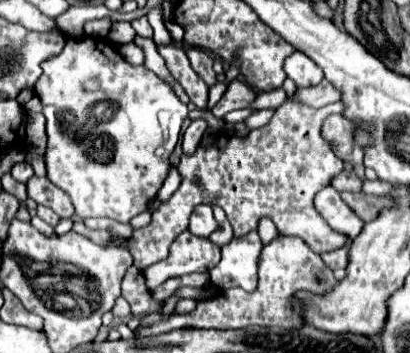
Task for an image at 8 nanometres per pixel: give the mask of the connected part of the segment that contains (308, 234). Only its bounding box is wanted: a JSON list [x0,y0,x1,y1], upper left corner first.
[126,79,348,269]

